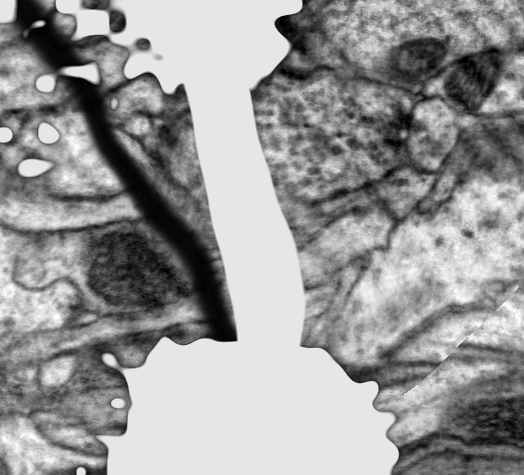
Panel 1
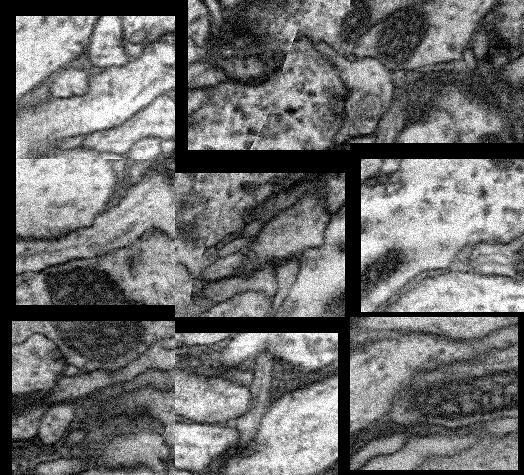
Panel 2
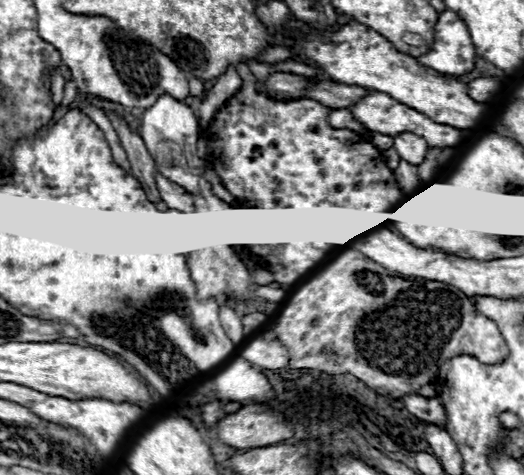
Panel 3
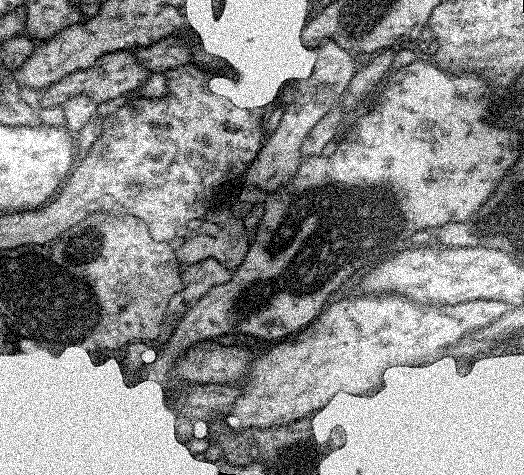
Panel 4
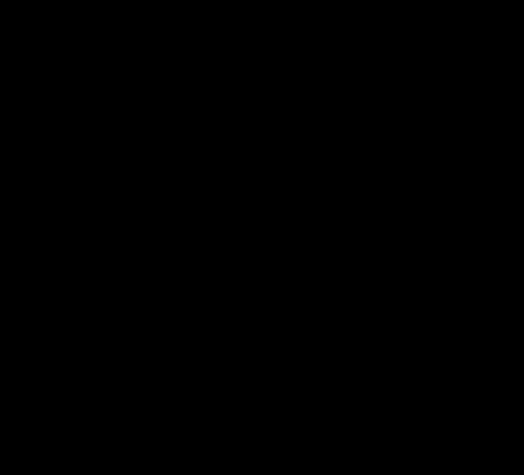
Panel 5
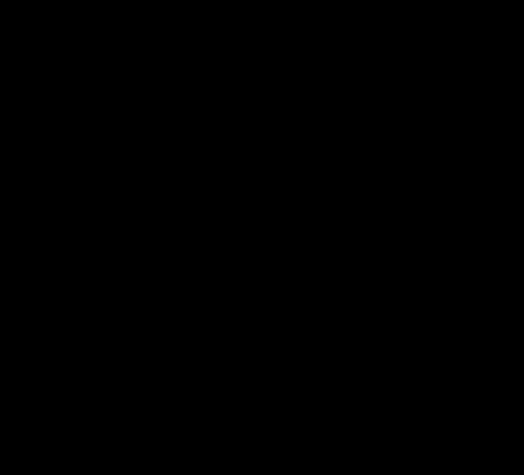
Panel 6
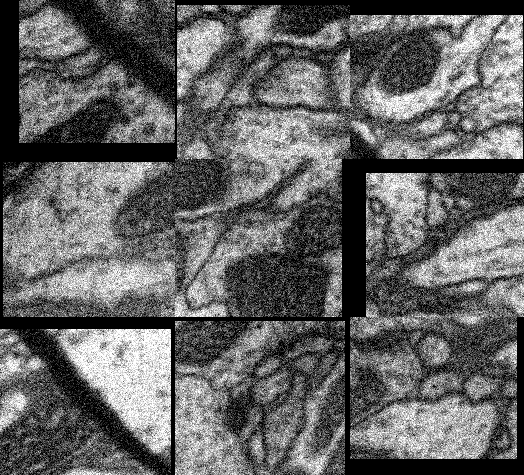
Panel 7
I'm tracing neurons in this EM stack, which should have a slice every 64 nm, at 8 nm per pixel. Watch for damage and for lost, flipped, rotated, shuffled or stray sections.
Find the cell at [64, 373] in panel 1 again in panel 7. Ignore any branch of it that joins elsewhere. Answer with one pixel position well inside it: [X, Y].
[437, 215]

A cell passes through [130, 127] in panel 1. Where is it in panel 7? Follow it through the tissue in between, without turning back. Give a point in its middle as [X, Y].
[479, 387]

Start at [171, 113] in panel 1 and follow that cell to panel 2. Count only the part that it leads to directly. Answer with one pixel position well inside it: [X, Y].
[197, 98]

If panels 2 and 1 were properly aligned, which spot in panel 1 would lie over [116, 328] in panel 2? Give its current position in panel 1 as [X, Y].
[159, 275]

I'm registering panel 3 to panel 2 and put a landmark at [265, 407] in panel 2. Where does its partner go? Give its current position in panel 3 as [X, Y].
[209, 437]

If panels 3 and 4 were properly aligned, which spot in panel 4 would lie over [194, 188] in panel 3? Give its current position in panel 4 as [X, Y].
[298, 130]

